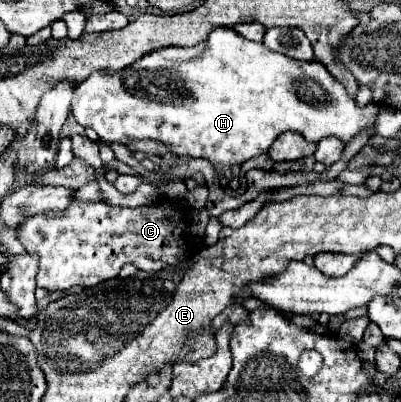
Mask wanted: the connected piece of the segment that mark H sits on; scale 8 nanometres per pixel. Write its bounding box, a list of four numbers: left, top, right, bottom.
[72,29,378,169]

